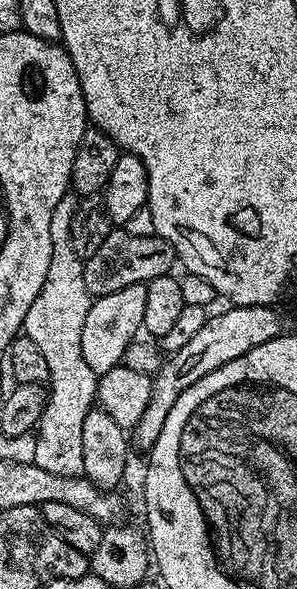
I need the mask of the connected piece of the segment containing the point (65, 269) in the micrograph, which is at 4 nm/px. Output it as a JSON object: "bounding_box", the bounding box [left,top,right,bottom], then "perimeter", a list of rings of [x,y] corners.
{"bounding_box":[22,196,99,477],"perimeter":[[[68,196],[61,200],[61,204],[57,204],[57,208],[53,208],[53,220],[49,223],[49,232],[53,236],[53,264],[49,264],[45,284],[41,287],[41,296],[33,300],[29,308],[29,316],[25,316],[22,333],[29,340],[33,340],[33,344],[37,344],[41,356],[45,356],[45,364],[49,364],[47,406],[43,409],[42,420],[35,432],[37,449],[33,462],[35,466],[52,472],[53,475],[80,477],[84,470],[82,425],[85,424],[88,412],[96,405],[99,379],[93,372],[93,368],[85,364],[82,352],[82,329],[85,328],[85,316],[89,316],[93,295],[85,284],[84,259],[79,258],[77,252],[73,252],[71,243],[71,225],[76,205],[76,199]]]}

